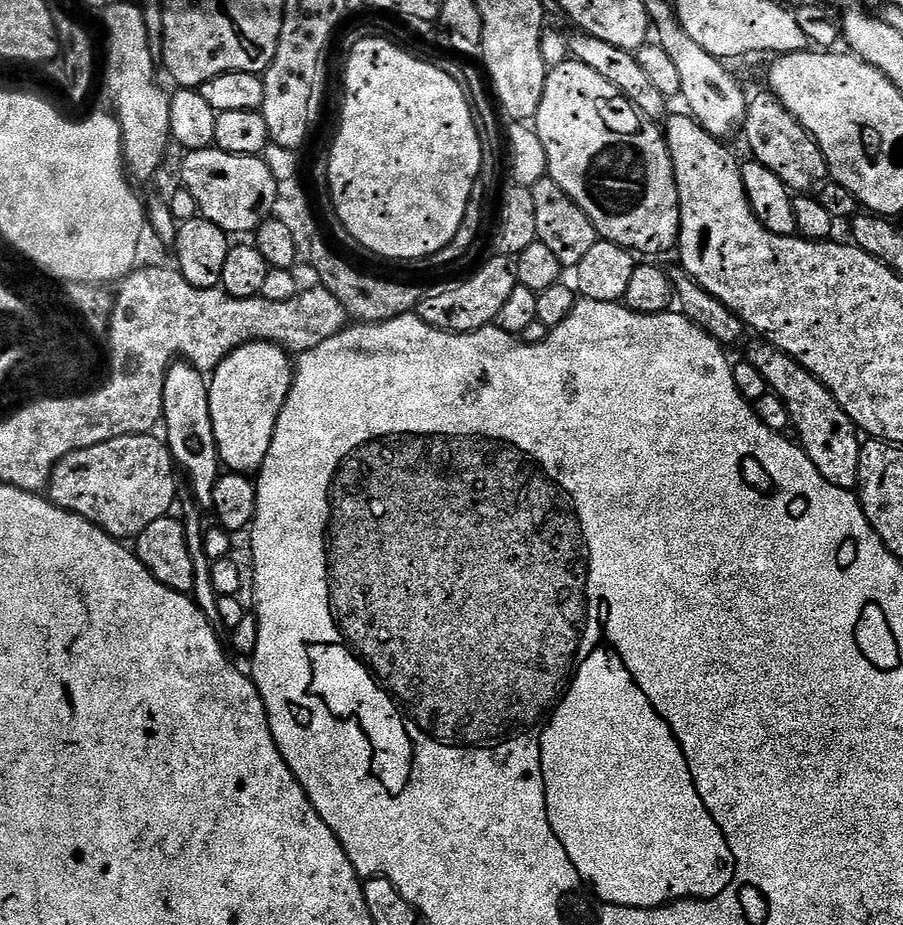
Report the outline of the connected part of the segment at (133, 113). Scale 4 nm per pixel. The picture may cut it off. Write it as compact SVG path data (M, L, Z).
M111 4L102 12L108 31L108 92L116 107L114 115L120 124L127 171L133 177L148 180L159 170L164 151L170 145L170 96L156 81L158 60L152 55L154 40L148 37L148 20L143 10L136 4Z

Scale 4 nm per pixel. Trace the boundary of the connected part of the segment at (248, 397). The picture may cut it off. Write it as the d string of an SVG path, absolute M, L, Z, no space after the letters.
M244 344L211 373L208 389L211 424L220 451L221 465L228 472L256 474L266 462L276 423L292 389L294 364L277 344Z

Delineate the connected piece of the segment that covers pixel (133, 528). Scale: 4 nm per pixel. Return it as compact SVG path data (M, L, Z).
M156 434L119 436L59 460L48 480L46 496L56 507L89 520L107 536L132 542L150 522L158 522L158 518L173 511L176 476L178 480L178 465L161 437L159 440Z

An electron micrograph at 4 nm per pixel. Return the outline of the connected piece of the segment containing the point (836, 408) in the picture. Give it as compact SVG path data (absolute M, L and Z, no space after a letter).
M756 342L746 352L747 360L766 378L768 390L790 410L792 428L804 453L814 462L818 474L839 488L849 490L857 487L860 479L860 450L862 436L855 422L842 410L842 406L830 394L830 390L814 374L810 374L793 356L779 352L767 342Z

